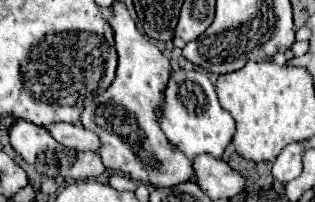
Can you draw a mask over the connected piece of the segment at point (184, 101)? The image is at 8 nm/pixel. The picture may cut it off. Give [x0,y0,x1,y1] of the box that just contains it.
[155,70,235,158]

